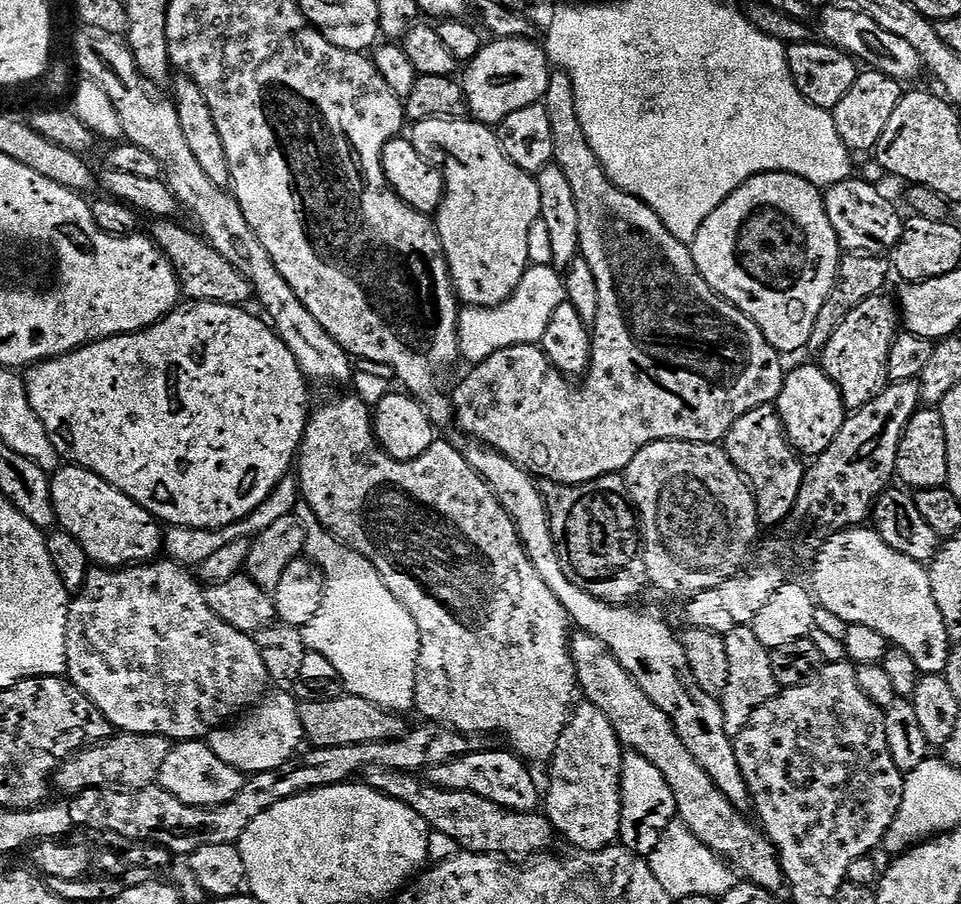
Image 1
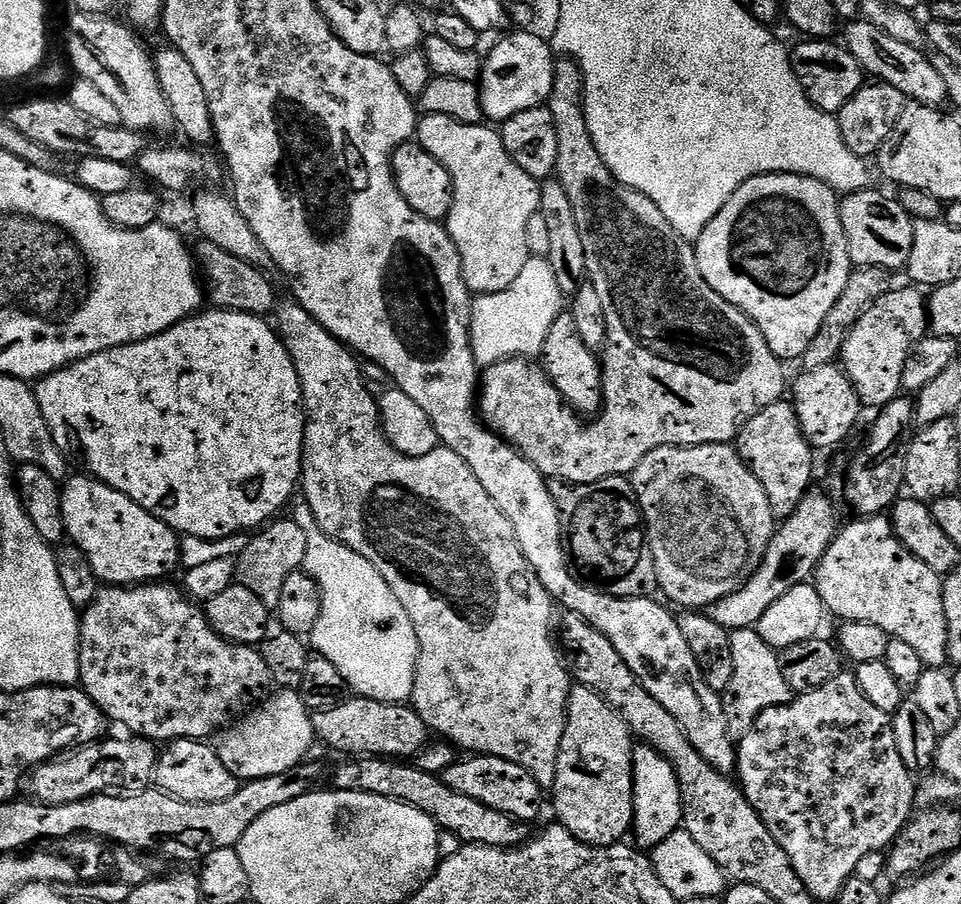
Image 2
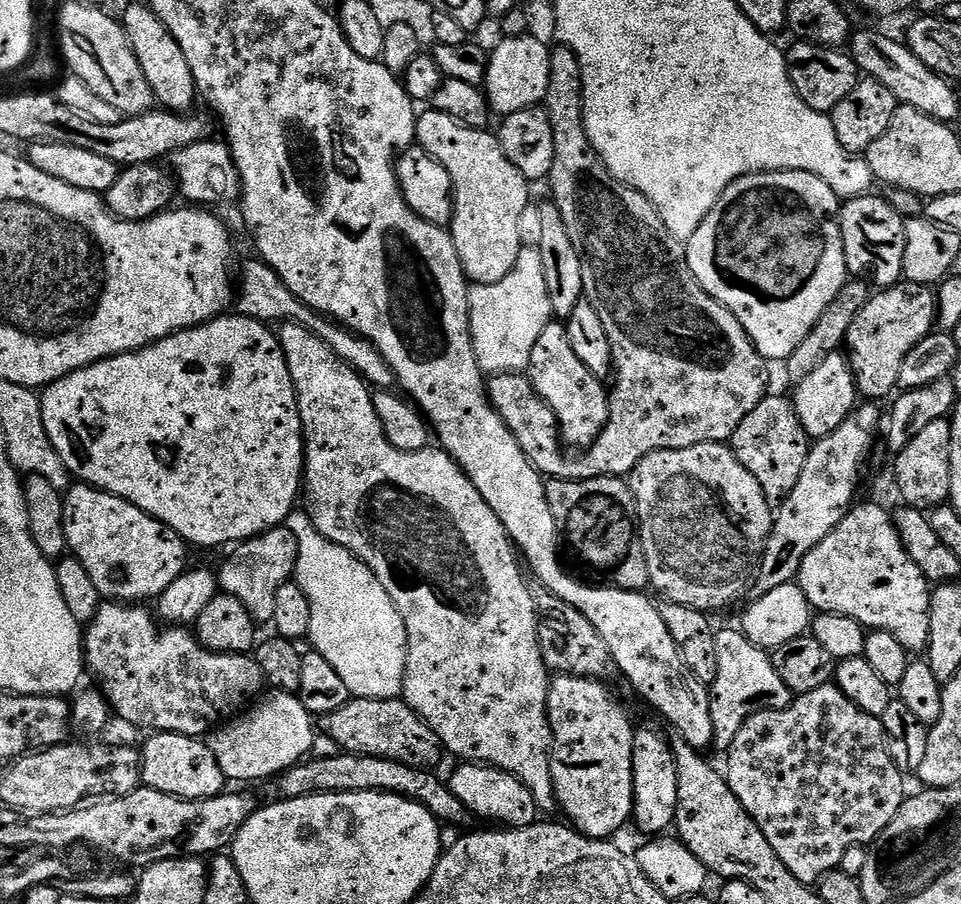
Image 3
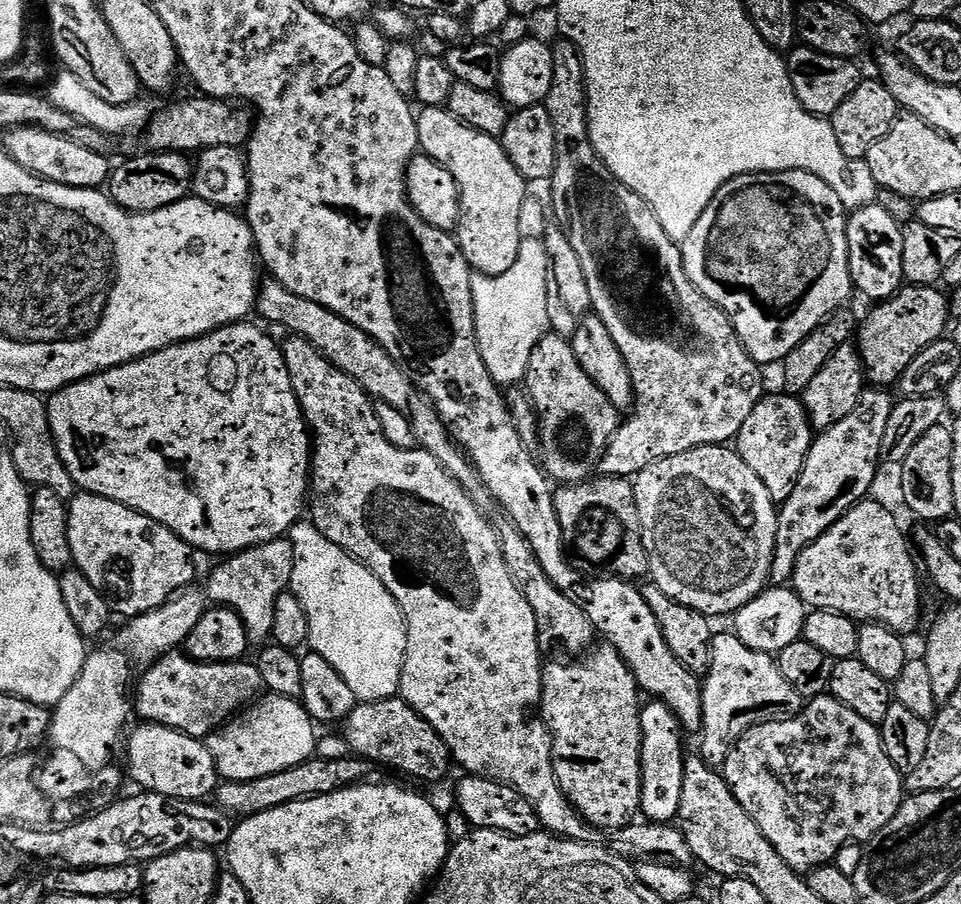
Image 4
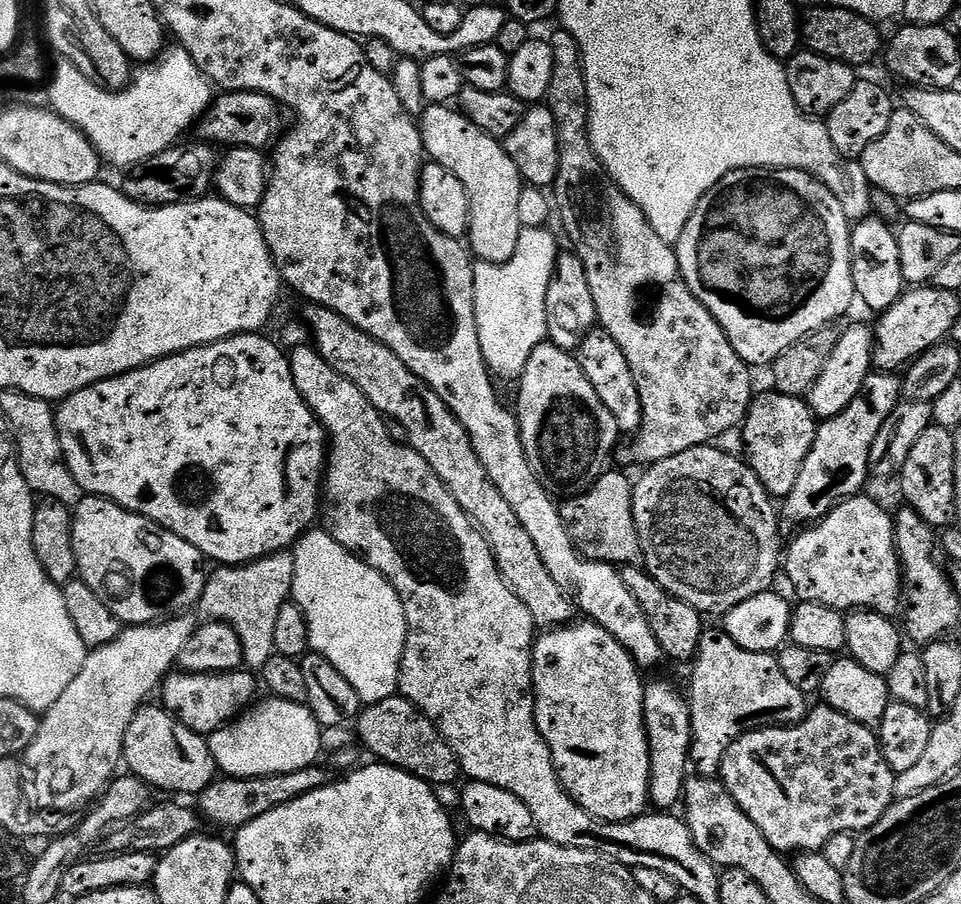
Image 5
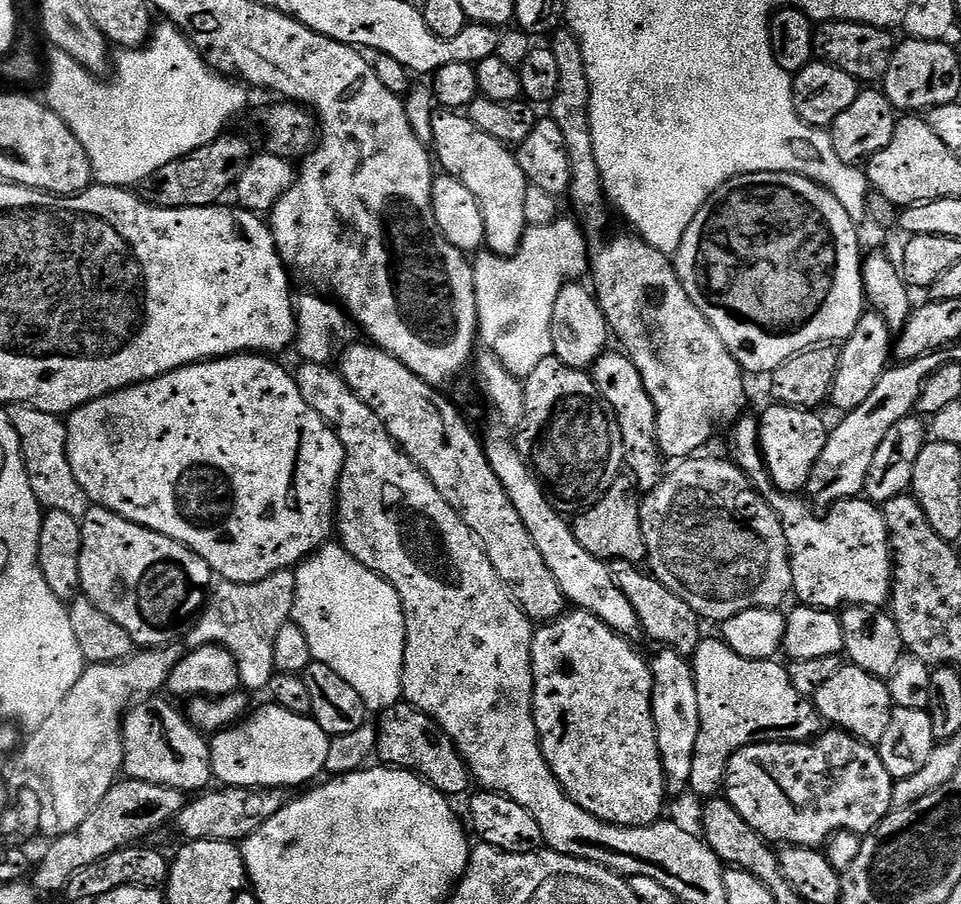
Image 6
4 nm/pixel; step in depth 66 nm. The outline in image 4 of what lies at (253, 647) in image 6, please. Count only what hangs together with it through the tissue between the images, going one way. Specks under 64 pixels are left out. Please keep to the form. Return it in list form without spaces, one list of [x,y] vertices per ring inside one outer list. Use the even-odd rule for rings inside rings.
[[[281,538],[271,540],[265,544],[259,544],[253,548],[247,548],[244,552],[237,552],[229,555],[212,573],[208,576],[208,588],[206,595],[213,605],[222,608],[233,608],[242,618],[246,626],[249,645],[264,646],[272,640],[272,631],[274,630],[274,602],[282,593],[289,591],[292,575],[294,574],[294,545],[291,539]]]

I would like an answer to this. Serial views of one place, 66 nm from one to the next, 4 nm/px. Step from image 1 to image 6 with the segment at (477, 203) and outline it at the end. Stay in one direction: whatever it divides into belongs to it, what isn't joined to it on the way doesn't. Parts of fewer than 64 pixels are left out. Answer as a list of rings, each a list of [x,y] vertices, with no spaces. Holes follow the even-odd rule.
[[[437,111],[433,115],[433,120],[432,144],[434,145],[435,159],[438,161],[438,164],[438,159],[440,159],[440,164],[444,167],[441,169],[447,175],[458,178],[462,182],[462,186],[466,186],[466,190],[470,190],[470,194],[474,194],[474,198],[478,198],[478,206],[480,207],[482,222],[485,226],[484,239],[487,247],[495,255],[511,256],[515,252],[516,247],[520,245],[521,237],[524,236],[526,221],[522,210],[522,198],[526,198],[526,190],[529,185],[527,178],[522,174],[522,166],[518,166],[513,149],[507,144],[490,138],[490,134],[478,130],[478,126],[474,126],[474,122],[459,111]]]

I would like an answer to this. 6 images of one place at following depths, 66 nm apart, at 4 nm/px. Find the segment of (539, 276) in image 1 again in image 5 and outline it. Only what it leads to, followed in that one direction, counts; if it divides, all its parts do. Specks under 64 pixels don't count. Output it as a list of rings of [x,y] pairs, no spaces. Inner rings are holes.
[[[521,228],[518,246],[504,264],[473,263],[476,329],[493,377],[519,381],[530,354],[548,340],[546,294],[556,269],[558,247],[548,228]]]

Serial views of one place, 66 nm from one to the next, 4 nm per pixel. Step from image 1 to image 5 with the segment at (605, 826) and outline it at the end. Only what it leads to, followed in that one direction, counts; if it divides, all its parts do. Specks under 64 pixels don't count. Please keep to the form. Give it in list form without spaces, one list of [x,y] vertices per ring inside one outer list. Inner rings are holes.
[[[587,618],[581,619],[579,622],[553,627],[545,632],[548,632],[545,636],[537,635],[535,637],[532,646],[532,694],[536,710],[536,725],[542,738],[548,744],[560,785],[572,795],[572,800],[578,802],[578,806],[582,806],[582,810],[586,810],[599,820],[617,824],[623,820],[635,820],[637,816],[645,815],[650,804],[648,798],[650,750],[648,749],[648,731],[644,725],[644,686],[646,680],[645,677],[640,677],[643,676],[641,669],[637,668],[634,658],[624,649],[622,642],[618,642],[618,638],[614,638],[614,634],[610,634],[602,626],[598,626]]]

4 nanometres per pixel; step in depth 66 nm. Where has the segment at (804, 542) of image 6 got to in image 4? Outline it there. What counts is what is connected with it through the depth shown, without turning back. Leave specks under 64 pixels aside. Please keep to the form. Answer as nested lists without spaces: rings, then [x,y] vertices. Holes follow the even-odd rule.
[[[872,499],[855,504],[822,538],[802,550],[790,584],[809,609],[837,612],[857,622],[883,624],[897,634],[909,634],[920,624],[917,561],[895,514]]]

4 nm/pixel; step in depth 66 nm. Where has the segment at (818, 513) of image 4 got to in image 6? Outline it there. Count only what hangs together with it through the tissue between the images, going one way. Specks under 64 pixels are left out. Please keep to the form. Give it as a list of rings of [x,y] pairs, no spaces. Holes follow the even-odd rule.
[[[939,351],[919,356],[917,360],[897,363],[884,369],[874,382],[866,400],[850,412],[839,418],[840,425],[829,431],[828,441],[822,446],[822,452],[812,466],[811,475],[806,485],[807,491],[829,492],[832,498],[848,498],[859,493],[864,487],[874,450],[886,438],[890,426],[894,426],[902,417],[909,415],[917,407],[920,390],[925,380],[940,368],[942,357]]]

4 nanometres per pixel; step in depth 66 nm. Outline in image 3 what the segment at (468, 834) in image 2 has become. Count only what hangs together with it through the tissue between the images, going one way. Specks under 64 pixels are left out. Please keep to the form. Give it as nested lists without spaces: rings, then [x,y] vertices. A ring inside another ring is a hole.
[[[341,751],[340,756],[320,756],[317,760],[303,762],[280,773],[276,784],[276,796],[281,800],[293,800],[303,796],[315,796],[317,792],[391,792],[394,796],[405,796],[420,804],[444,824],[463,825],[466,809],[449,790],[443,779],[439,780],[435,771],[427,768],[412,768],[390,758],[374,758],[353,752]]]

